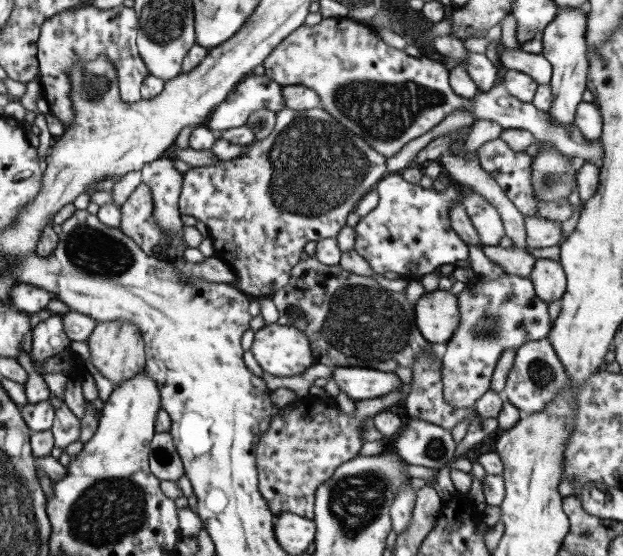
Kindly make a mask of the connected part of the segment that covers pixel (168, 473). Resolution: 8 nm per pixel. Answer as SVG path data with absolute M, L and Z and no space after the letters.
M169 432L155 433L150 441L149 467L160 480L174 480L185 475L183 462Z

